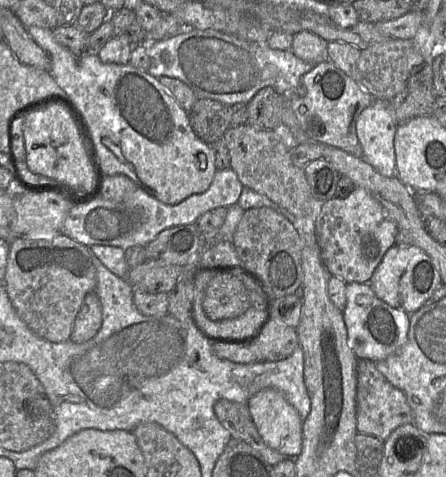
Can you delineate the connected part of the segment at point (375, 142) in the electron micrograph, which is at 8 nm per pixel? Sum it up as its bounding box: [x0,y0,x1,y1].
[357,99,398,177]

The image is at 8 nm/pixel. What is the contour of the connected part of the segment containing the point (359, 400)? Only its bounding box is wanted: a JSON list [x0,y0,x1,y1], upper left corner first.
[356,359,413,441]

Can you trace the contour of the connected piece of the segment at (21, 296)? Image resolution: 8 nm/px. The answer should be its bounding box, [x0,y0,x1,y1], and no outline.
[6,233,97,343]

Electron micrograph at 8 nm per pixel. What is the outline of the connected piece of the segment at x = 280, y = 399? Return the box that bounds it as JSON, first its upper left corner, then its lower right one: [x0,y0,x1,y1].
[247,388,302,459]

